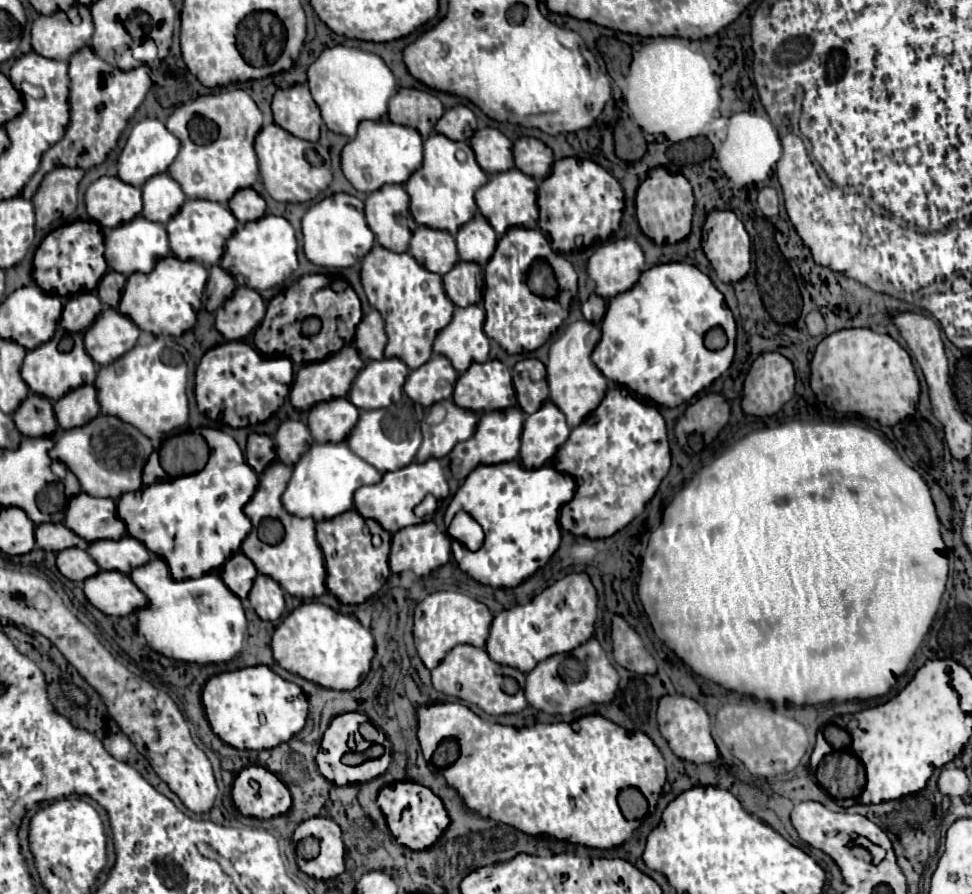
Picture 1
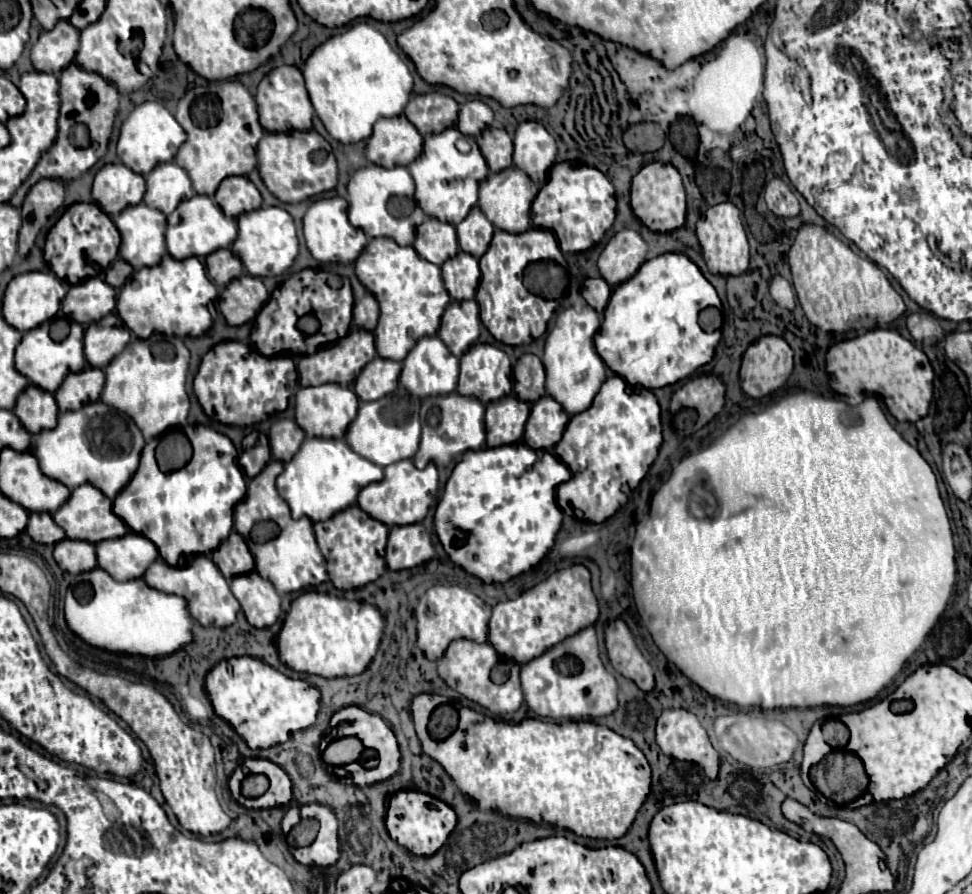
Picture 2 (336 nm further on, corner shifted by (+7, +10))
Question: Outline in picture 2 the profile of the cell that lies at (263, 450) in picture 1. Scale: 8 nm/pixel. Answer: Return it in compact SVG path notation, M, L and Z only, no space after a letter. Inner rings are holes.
M253 431L243 439L243 453L239 455L239 465L247 477L255 477L271 459L269 439L265 433Z

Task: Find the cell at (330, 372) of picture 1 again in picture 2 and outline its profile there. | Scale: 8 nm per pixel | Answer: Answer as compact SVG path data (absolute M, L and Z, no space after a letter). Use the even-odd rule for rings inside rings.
M365 329L353 331L351 335L343 337L341 341L317 351L315 355L301 357L297 371L299 371L299 383L301 387L311 387L311 385L323 385L323 383L337 383L343 387L351 387L355 377L361 373L361 369L375 357L375 345L373 345L373 335Z

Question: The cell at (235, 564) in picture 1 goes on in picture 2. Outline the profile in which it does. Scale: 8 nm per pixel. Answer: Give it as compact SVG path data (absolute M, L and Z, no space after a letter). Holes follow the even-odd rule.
M235 531L213 551L213 561L227 581L255 569L253 555L249 553L243 537Z

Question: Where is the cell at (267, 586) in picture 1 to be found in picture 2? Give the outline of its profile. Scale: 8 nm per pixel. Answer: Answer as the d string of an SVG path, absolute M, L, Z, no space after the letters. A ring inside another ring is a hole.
M257 571L235 577L231 581L231 591L253 627L271 627L279 619L281 597L277 595L271 581L263 579Z

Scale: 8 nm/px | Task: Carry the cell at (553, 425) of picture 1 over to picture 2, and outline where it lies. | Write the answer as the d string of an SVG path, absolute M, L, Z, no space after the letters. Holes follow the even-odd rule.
M543 395L531 405L523 441L531 449L553 449L555 443L561 439L567 423L569 415L561 409L561 405L557 405L553 397Z

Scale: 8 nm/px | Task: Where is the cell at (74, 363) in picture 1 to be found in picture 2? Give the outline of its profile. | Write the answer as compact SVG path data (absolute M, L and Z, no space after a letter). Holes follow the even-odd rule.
M59 317L51 321L51 337L49 337L49 323L39 325L37 329L31 329L29 333L23 335L23 341L15 349L15 367L33 385L49 393L55 393L67 373L79 373L81 369L85 369L83 327L77 323L71 323L71 331L69 331L69 319Z

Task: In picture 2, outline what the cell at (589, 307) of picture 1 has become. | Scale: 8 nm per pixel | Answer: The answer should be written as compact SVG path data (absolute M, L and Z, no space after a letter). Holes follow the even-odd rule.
M587 279L583 283L583 291L581 291L583 299L597 311L597 313L603 313L609 297L611 297L611 287L601 279Z

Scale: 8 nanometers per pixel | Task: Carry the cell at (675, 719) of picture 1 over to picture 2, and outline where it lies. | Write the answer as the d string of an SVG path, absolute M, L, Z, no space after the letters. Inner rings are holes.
M687 709L663 711L663 715L657 719L655 733L657 733L657 745L661 747L661 751L665 755L669 755L673 759L681 759L681 761L693 761L693 763L701 765L709 773L709 779L717 777L719 753L713 749L703 725L699 723L699 719L691 711L687 711Z

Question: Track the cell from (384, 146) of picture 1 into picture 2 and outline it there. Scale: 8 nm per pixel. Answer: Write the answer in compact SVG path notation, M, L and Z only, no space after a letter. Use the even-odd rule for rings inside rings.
M405 115L381 119L365 145L365 157L375 165L409 165L421 153L423 139Z

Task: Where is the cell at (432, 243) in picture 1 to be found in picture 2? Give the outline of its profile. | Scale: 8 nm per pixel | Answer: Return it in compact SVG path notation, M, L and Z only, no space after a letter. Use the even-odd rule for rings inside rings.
M427 219L417 227L417 239L413 247L425 261L443 265L459 251L455 227L439 219Z

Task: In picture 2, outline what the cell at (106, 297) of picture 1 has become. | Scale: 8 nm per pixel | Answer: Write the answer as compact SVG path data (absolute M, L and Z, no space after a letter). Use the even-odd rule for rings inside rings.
M117 259L117 261L113 261L113 265L109 265L109 269L105 271L105 281L107 281L111 287L119 289L121 285L125 285L125 281L127 281L131 275L133 275L133 267L131 267L127 261Z

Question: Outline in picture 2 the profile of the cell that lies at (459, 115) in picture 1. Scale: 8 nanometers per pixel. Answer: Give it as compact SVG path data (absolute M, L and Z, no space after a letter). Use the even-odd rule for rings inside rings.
M475 99L475 101L467 101L461 105L459 117L457 117L457 129L463 135L475 137L483 129L487 129L491 125L491 121L493 121L491 109L483 101Z

